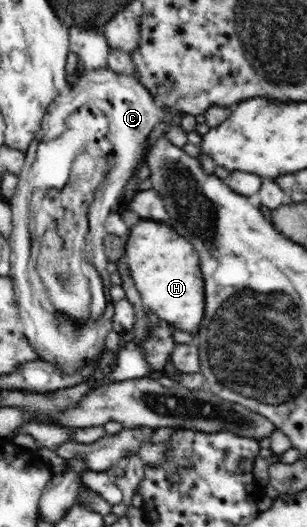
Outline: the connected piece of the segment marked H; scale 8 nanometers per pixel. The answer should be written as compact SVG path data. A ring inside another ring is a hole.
M140 218L129 231L125 243L125 256L130 275L140 292L146 309L153 311L174 329L195 334L199 330L205 312L205 291L203 273L199 266L199 255L187 238L178 234L168 223Z

